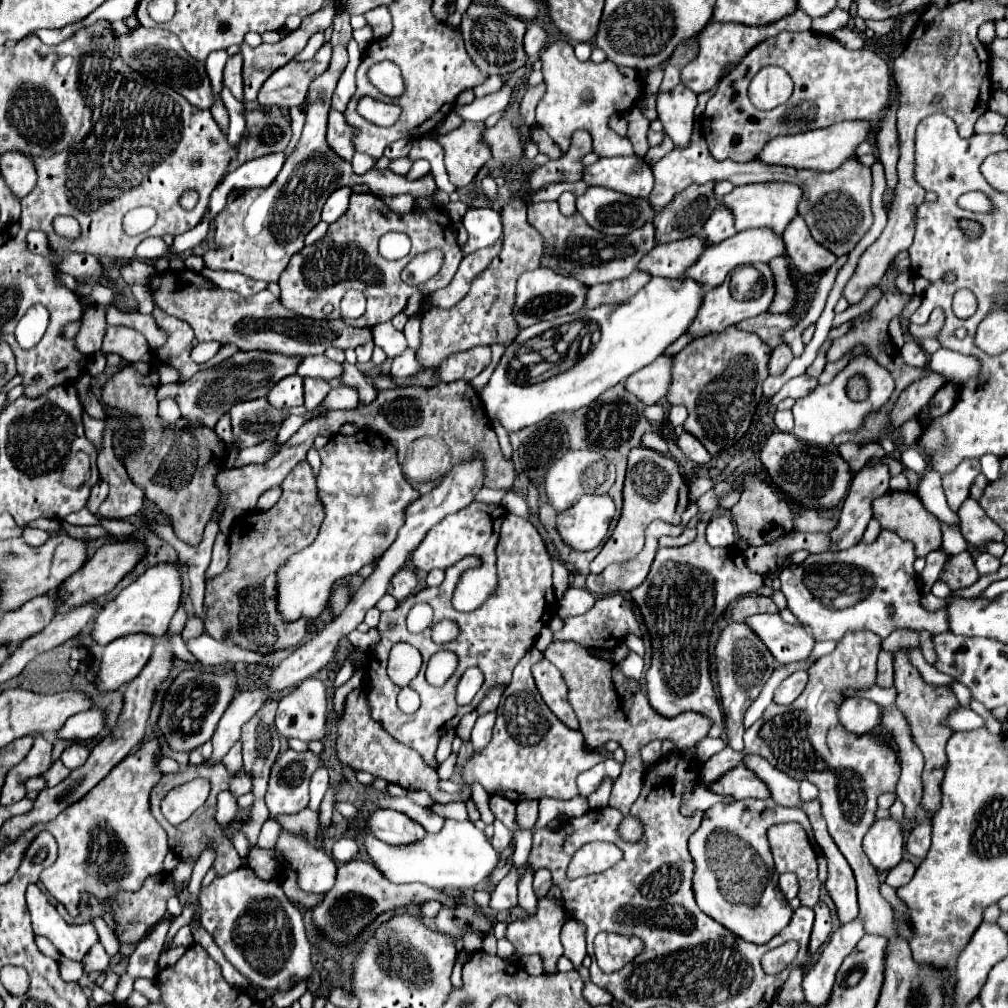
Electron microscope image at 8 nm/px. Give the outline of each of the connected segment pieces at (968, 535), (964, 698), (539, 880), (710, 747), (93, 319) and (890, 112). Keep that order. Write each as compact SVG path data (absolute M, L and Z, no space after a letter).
M973 497L965 499L965 503L961 505L961 509L957 511L959 519L961 519L961 533L967 539L967 543L981 547L987 539L995 539L995 541L1003 541L1005 533L989 519L987 513L983 513L979 501L975 501Z
M949 683L947 687L953 691L953 695L957 697L959 705L969 707L969 703L971 703L971 693L969 693L969 689L967 689L965 685L961 685L961 683Z
M537 869L535 871L535 881L533 881L533 891L537 897L545 897L545 893L551 887L551 871L549 869Z
M707 736L696 746L698 759L701 762L705 762L709 757L720 752L725 747L727 747L727 743L721 738L715 739Z
M93 303L85 313L85 319L83 319L79 335L75 337L77 351L83 353L83 355L91 355L91 353L101 351L101 341L103 341L105 327L107 327L105 309L101 305Z
M885 109L885 119L877 129L877 159L885 167L887 187L897 187L897 161L899 161L899 137L895 127L895 109Z

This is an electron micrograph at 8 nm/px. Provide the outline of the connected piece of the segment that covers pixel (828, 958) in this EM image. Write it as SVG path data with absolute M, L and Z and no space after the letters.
M861 915L849 925L839 925L839 929L831 935L825 949L817 955L813 967L803 977L803 993L805 1001L813 1007L825 1005L829 1001L829 993L833 993L835 975L843 963L843 959L855 949L857 941L865 935L861 925Z

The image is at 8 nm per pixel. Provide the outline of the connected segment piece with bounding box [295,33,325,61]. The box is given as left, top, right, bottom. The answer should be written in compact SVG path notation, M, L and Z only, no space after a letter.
M315 33L309 41L307 41L307 45L305 45L305 49L301 51L301 55L295 55L295 59L297 61L303 61L303 59L311 59L317 51L319 51L319 47L325 43L325 33Z

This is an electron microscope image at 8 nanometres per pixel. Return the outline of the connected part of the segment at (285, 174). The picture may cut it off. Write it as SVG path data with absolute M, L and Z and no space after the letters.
M337 9L329 39L333 45L333 57L329 69L309 85L305 103L307 119L295 151L287 157L277 179L267 189L241 189L229 193L225 209L215 217L215 247L205 251L205 267L217 271L237 271L251 279L277 283L281 273L287 269L289 259L301 251L305 235L321 221L321 209L329 193L335 189L367 183L375 195L409 193L415 199L429 197L435 191L435 181L431 175L417 181L407 181L407 177L401 177L389 169L369 169L365 175L355 175L351 161L337 157L337 153L329 149L329 143L325 143L325 121L329 119L331 97L341 73L347 67L347 43L351 39L349 19L351 15L345 13L345 9Z

